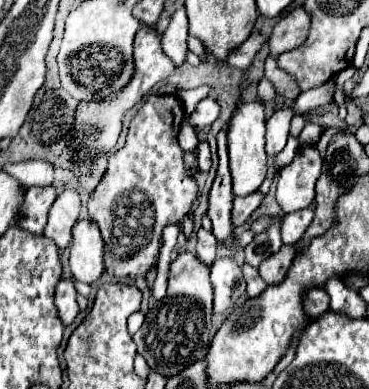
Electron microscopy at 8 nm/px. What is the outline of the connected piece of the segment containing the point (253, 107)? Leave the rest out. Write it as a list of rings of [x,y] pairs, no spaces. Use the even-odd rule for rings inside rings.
[[[259,100],[239,102],[231,114],[229,130],[229,166],[233,176],[233,194],[249,196],[255,192],[267,174],[267,154],[265,154],[265,106]]]

